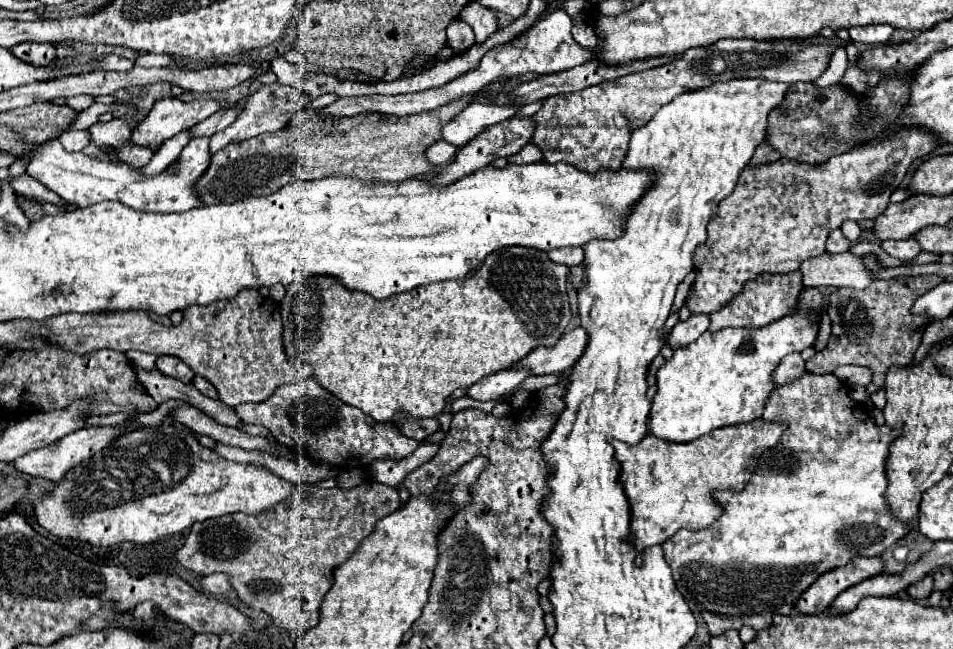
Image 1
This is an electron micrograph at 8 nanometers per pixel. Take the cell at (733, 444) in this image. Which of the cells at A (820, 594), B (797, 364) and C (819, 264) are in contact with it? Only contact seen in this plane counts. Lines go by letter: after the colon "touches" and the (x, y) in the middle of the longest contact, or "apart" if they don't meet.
A: apart
B: apart
C: apart

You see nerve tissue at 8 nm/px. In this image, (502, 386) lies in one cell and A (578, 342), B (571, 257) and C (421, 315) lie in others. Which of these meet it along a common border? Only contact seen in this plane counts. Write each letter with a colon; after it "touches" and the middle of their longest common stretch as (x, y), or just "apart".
A: touches (525, 367)
B: apart
C: touches (490, 374)

